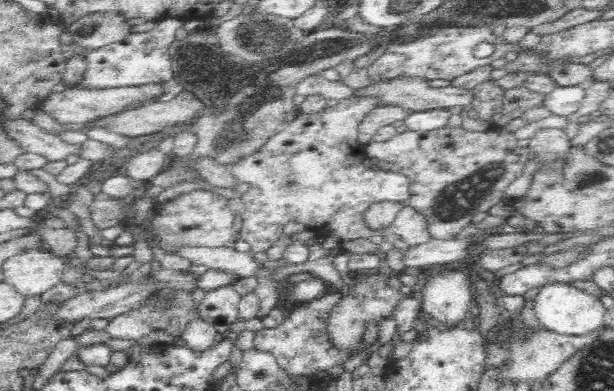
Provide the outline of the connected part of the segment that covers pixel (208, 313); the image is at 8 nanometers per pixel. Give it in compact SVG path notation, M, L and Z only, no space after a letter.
M233 285L226 286L210 293L204 293L198 305L198 316L215 325L218 333L223 334L236 322L241 295Z

